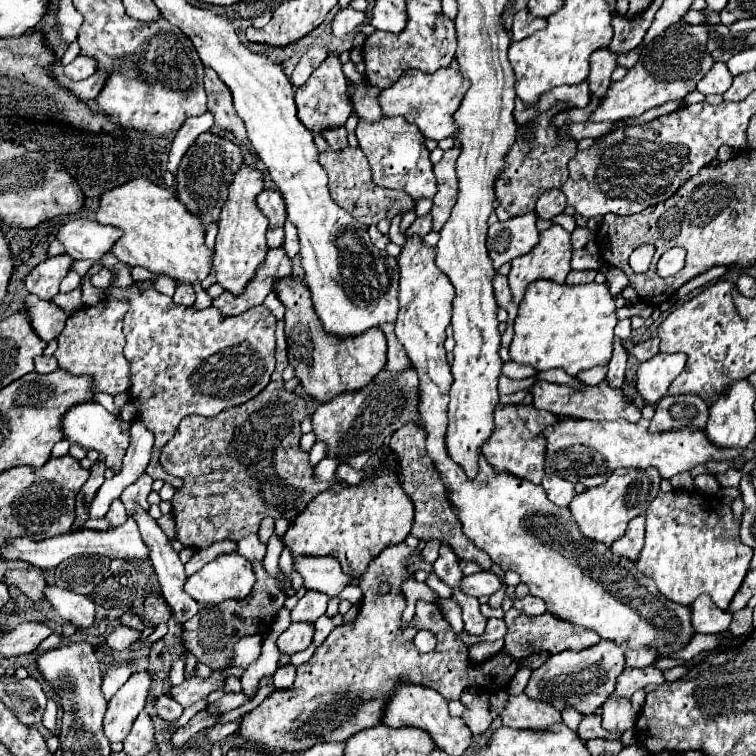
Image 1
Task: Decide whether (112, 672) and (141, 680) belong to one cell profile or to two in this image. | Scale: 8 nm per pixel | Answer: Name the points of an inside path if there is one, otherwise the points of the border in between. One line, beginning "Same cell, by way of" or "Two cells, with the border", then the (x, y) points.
Two cells, with the border (108, 702), (119, 691), (119, 688), (129, 680), (135, 669)

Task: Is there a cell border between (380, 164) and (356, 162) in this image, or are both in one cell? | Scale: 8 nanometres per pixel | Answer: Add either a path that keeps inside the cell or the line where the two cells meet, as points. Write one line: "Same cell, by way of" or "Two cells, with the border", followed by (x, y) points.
Two cells, with the border (359, 147), (367, 157), (373, 184), (384, 189), (403, 191), (416, 201)

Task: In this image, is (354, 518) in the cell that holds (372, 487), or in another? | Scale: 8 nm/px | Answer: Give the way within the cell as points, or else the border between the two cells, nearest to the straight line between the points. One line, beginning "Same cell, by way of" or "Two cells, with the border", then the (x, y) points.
Same cell, by way of (360, 517)

